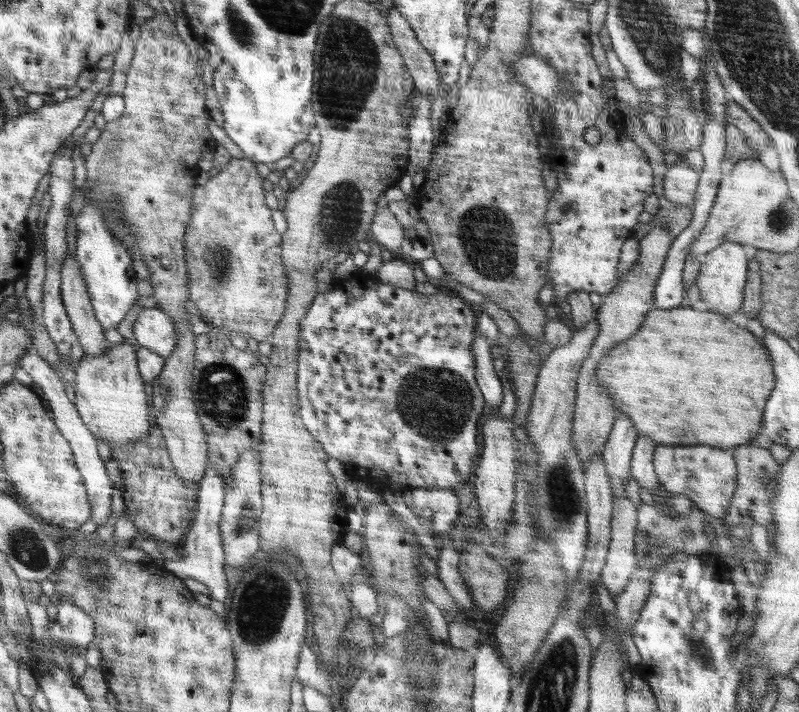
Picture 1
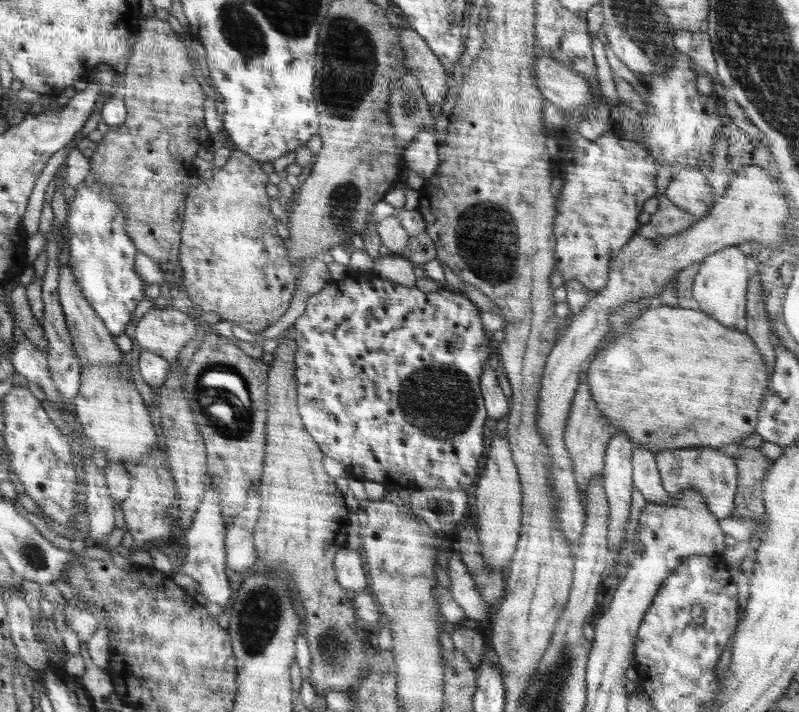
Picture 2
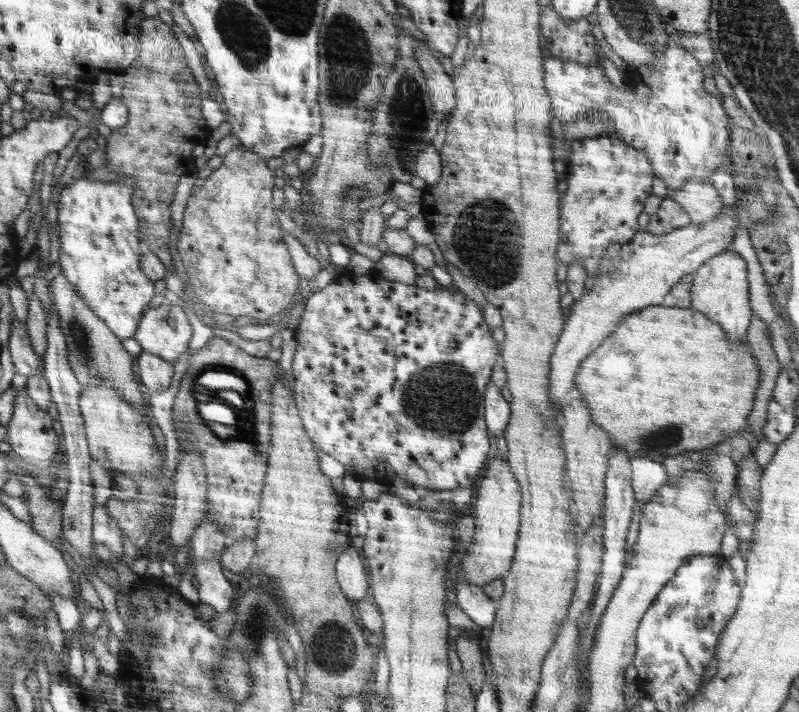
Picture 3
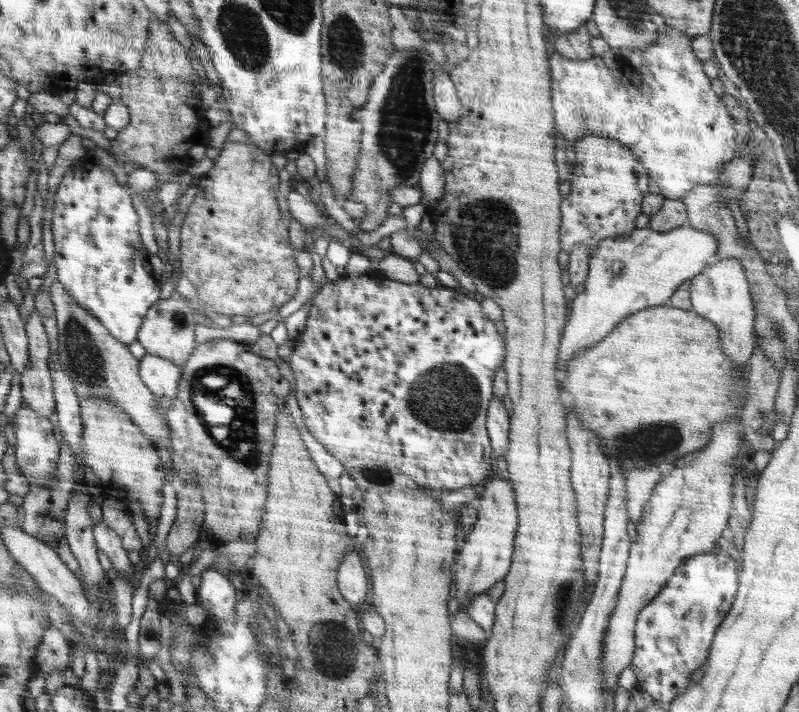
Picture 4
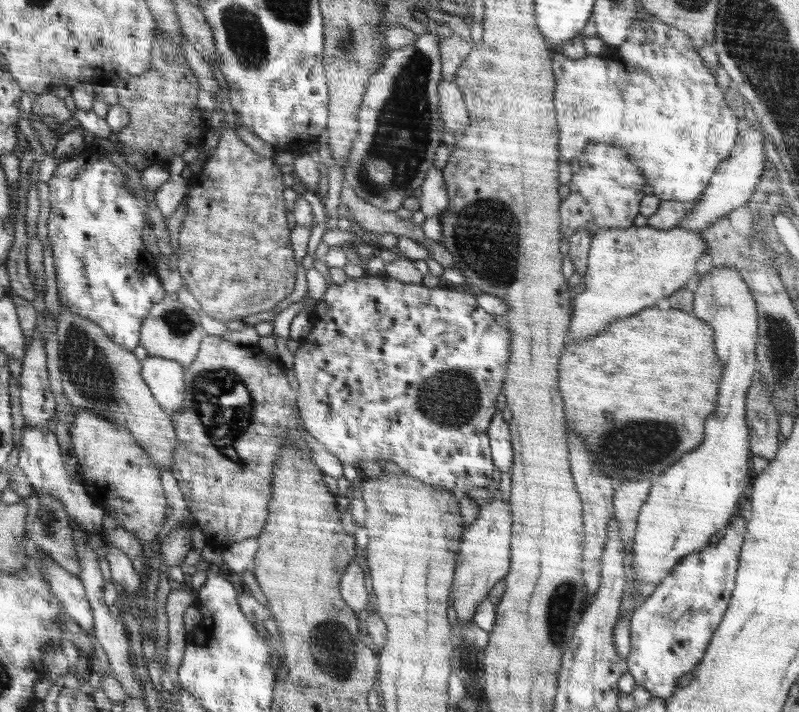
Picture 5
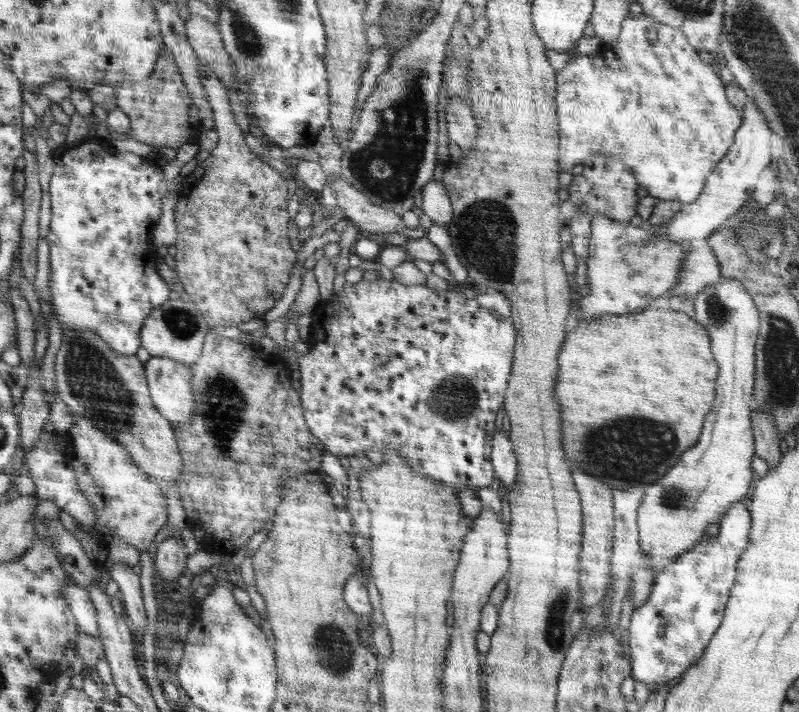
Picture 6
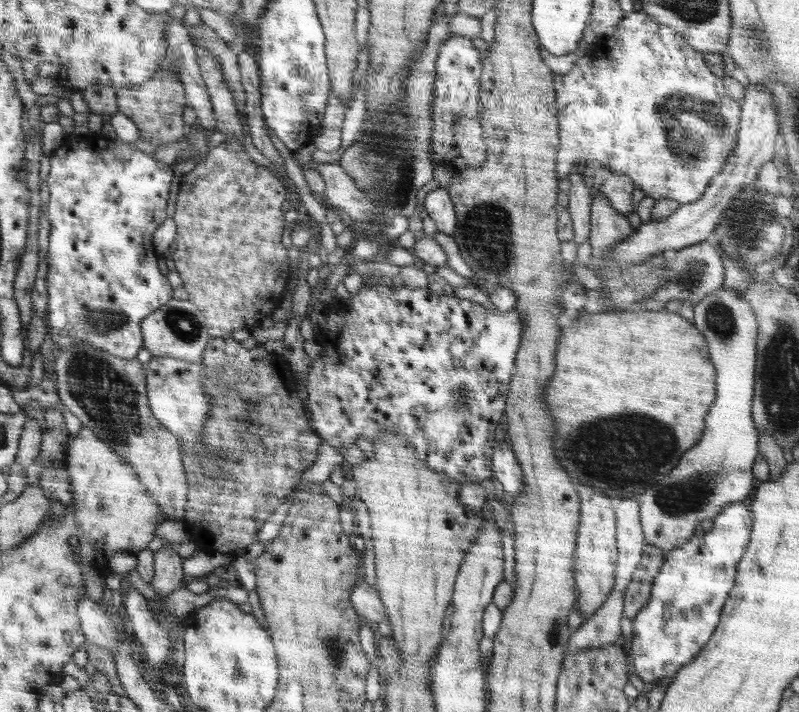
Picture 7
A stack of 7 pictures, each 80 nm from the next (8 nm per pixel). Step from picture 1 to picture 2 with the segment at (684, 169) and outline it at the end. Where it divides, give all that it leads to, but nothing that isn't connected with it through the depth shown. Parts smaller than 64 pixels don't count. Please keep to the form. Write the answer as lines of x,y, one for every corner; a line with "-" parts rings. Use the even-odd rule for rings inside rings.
685,168
671,176
665,197
700,220
715,201
713,188
698,169

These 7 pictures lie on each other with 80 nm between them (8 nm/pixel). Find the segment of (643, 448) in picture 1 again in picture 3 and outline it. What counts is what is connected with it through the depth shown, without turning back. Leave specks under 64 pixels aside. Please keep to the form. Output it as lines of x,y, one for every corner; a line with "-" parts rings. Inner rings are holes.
632,457
631,486
635,494
636,503
646,504
660,490
667,481
665,468
651,458

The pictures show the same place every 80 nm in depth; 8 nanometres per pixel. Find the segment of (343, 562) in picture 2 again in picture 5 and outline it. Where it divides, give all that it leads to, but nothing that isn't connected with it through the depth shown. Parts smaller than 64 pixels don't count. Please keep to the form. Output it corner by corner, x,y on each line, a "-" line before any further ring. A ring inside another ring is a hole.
356,561
350,563
341,576
341,596
354,611
370,609
370,596
364,585
364,571

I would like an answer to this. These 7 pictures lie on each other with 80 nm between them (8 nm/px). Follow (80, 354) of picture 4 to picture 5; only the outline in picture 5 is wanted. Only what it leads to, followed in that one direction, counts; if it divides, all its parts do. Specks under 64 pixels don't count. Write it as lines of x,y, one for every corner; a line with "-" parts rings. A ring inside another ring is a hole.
60,305
56,325
61,386
67,402
76,410
98,412
112,424
130,429
137,443
163,468
163,472
174,470
177,438
174,438
173,420
162,412
161,405
142,378
144,363
133,352
114,344
103,328
70,312
64,305

